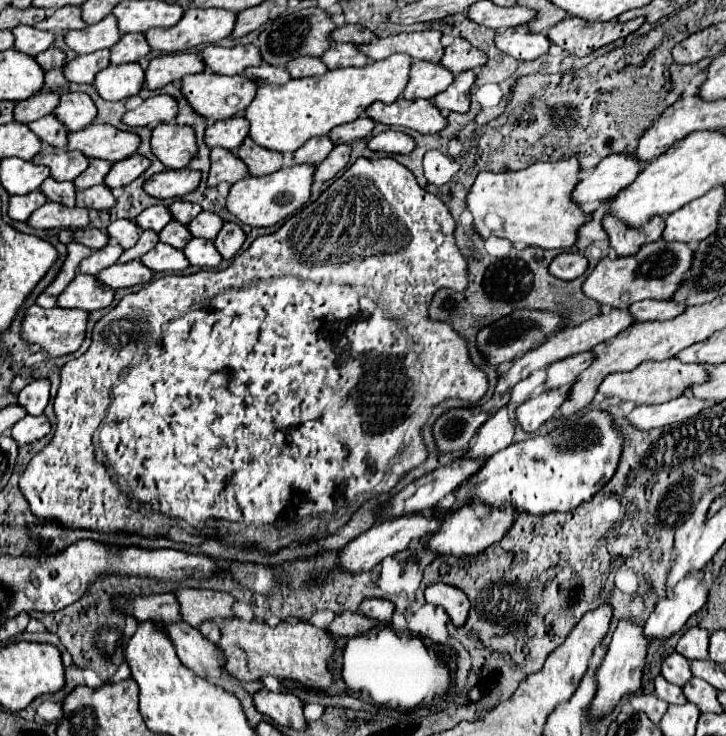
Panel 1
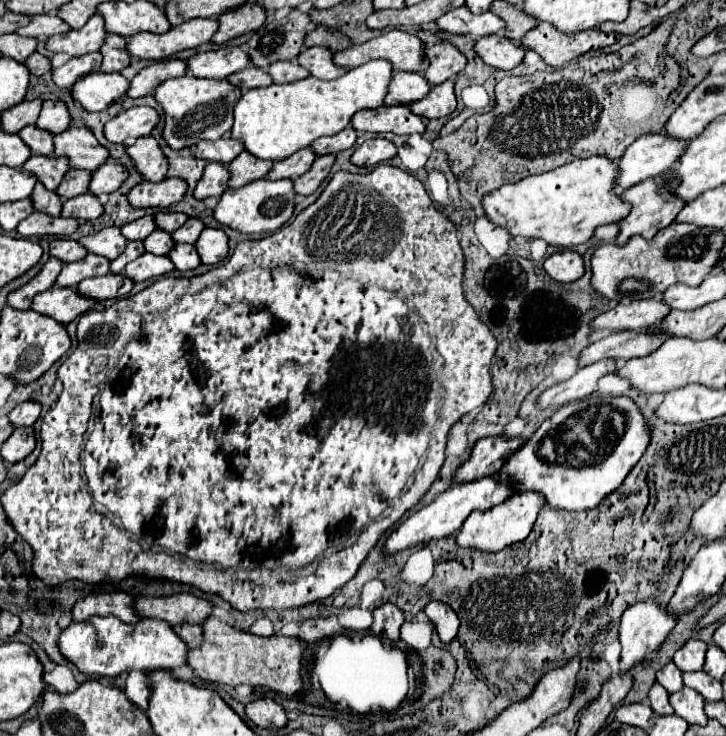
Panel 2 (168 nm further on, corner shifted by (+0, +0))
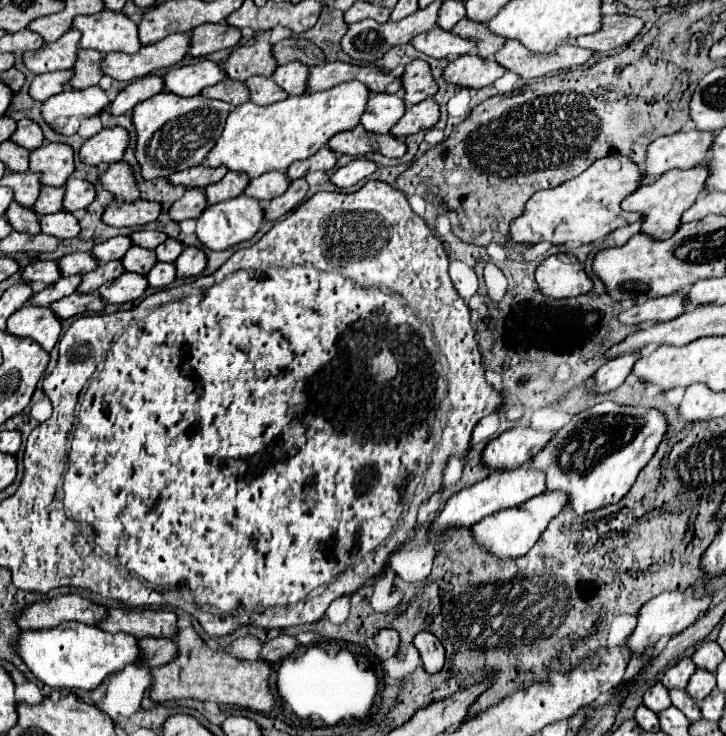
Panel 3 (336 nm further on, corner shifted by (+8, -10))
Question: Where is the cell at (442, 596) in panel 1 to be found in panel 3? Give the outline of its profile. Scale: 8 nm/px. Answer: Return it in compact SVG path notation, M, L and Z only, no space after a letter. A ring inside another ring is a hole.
M420 632L416 638L414 638L414 646L418 648L420 652L420 658L422 658L422 666L428 674L436 674L442 670L444 666L444 646L440 644L440 640L430 634L430 632Z

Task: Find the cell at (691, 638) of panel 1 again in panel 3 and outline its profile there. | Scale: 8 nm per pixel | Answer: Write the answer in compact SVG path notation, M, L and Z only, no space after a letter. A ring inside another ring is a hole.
M682 658L678 660L678 664L674 664L672 668L666 670L666 674L662 676L662 684L672 690L672 688L686 688L690 676L694 674L694 662L690 658Z

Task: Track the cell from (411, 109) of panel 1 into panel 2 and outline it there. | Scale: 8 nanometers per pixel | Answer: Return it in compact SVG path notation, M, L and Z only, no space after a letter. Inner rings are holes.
M382 106L382 108L370 108L360 110L352 118L352 126L362 132L394 132L394 134L424 134L426 132L426 120L414 112L410 112L408 106Z

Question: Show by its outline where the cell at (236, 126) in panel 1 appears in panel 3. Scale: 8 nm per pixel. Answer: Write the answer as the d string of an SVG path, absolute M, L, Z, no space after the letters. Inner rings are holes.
M206 164L188 168L186 172L176 172L168 178L170 184L174 186L184 186L184 188L200 188L204 190L206 186L222 180L222 176L226 174L226 168L206 168Z

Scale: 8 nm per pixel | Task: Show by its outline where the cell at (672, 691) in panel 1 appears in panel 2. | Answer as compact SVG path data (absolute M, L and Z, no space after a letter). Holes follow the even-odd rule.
M658 682L652 686L652 690L650 690L650 694L648 694L648 700L650 700L650 706L652 706L652 710L656 712L656 714L674 714L674 708L670 706L670 700L668 700L668 692L666 692L666 688L662 688Z

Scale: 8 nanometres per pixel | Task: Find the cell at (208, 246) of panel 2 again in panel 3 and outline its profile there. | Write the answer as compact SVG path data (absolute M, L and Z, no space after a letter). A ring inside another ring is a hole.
M194 246L184 248L182 254L176 258L174 268L176 268L176 278L200 276L202 270L206 268L206 256L204 256L202 250L198 250Z

